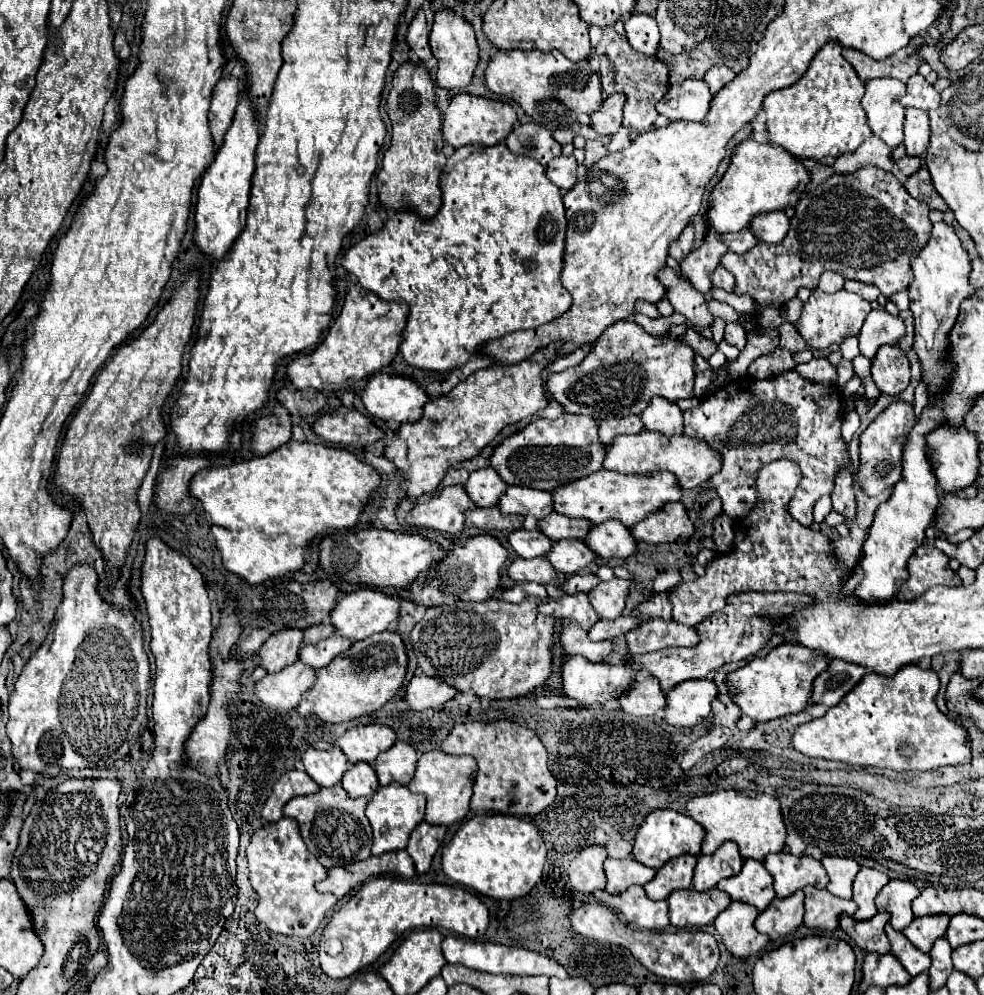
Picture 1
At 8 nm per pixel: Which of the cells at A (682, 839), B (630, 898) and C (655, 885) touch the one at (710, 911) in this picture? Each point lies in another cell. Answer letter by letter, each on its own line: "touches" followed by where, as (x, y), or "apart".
A: apart
B: touches (668, 911)
C: touches (676, 889)

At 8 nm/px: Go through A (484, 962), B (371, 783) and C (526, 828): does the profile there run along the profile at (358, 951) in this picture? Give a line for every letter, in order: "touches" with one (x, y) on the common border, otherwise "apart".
A: touches (463, 937)
B: apart
C: touches (468, 889)

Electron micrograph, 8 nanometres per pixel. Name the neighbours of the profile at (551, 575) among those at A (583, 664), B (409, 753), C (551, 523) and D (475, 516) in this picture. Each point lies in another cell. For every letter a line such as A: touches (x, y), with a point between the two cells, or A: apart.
A: apart
B: apart
C: apart
D: apart

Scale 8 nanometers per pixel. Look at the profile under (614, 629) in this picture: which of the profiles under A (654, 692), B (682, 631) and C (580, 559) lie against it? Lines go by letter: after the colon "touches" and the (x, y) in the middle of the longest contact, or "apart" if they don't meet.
A: apart
B: touches (635, 628)
C: apart

